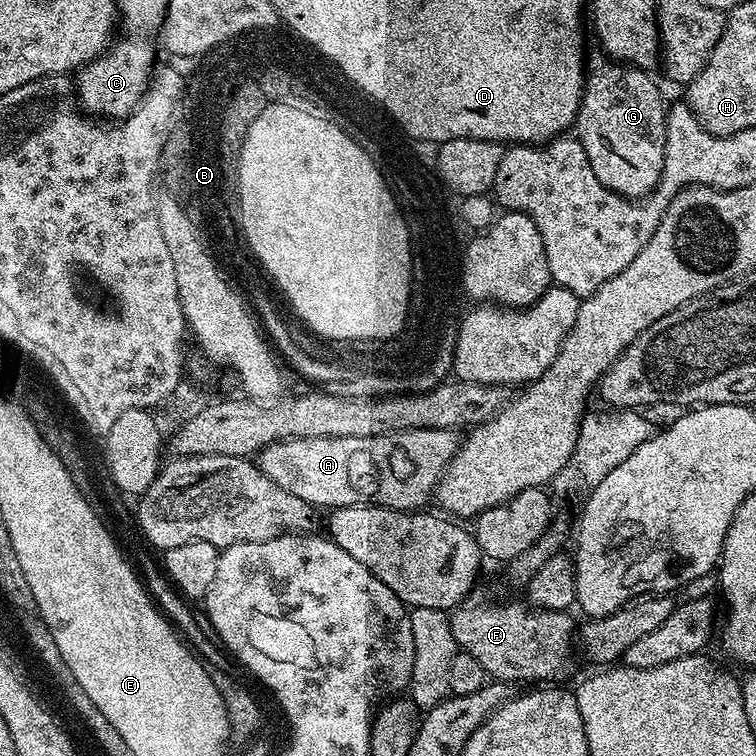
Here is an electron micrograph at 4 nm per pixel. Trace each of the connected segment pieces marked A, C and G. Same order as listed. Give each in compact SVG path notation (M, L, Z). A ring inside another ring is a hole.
M411 428L368 438L279 440L260 449L258 467L282 490L290 490L316 510L379 504L410 512L423 509L433 499L440 475L458 447L456 436L451 428Z
M136 36L118 40L105 51L103 56L97 56L95 60L79 69L74 76L74 92L83 111L93 117L107 118L112 122L129 116L140 105L140 99L150 87L150 77L154 72L152 59L157 52L154 44L152 49L150 41L139 40Z
M603 54L589 55L586 60L584 97L576 112L575 135L590 158L594 178L602 182L611 192L639 202L651 194L660 184L664 159L666 158L666 130L668 129L668 108L660 88L651 80L643 68L633 68L627 62L617 62Z

